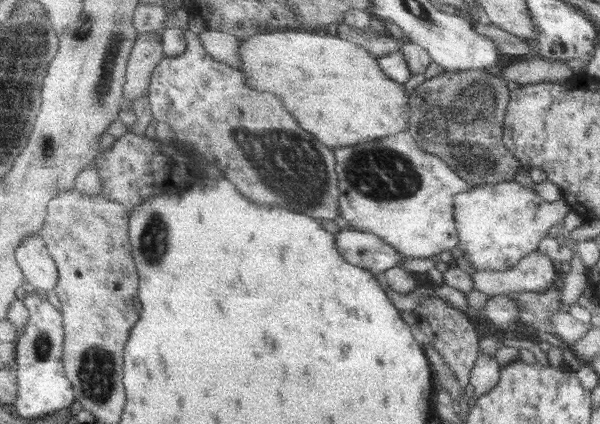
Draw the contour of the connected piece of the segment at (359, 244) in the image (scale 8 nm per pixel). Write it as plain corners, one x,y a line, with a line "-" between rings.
342,230
336,234
339,252
355,266
383,277
389,269
400,267
407,258
376,234
358,230

